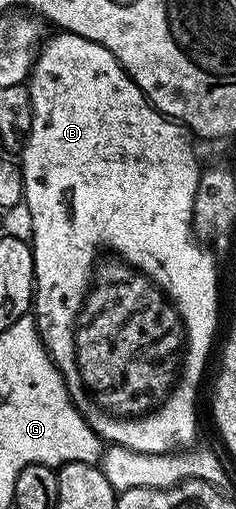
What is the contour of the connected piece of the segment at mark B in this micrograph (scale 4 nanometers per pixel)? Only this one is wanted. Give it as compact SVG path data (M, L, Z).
M56 33L56 36L52 40L50 39L41 46L36 62L32 64L32 74L26 80L30 101L32 102L32 128L28 134L24 150L19 152L18 155L20 172L24 178L23 206L28 207L28 219L32 222L30 246L34 257L34 277L36 278L34 288L36 328L42 337L44 348L48 350L48 356L54 360L56 368L62 373L64 384L68 386L68 392L74 401L74 405L105 444L134 449L138 453L154 453L155 455L166 455L175 452L177 449L191 448L193 446L191 443L196 439L196 398L200 395L200 378L204 375L204 366L208 363L208 354L211 353L212 342L216 339L216 314L220 311L220 291L216 288L216 259L206 248L200 247L201 240L194 234L192 226L194 197L196 196L202 170L201 164L196 164L196 155L192 152L193 136L183 123L177 123L176 120L168 118L149 103L148 98L142 93L142 89L138 89L136 82L130 78L128 72L122 69L122 65L110 53L110 49L102 49L102 45L98 45L94 41L86 41L86 37L78 37L67 33Z

